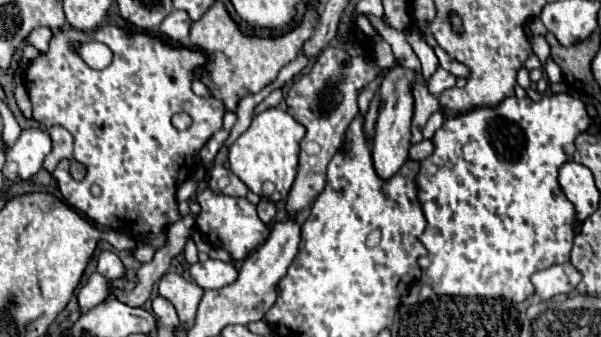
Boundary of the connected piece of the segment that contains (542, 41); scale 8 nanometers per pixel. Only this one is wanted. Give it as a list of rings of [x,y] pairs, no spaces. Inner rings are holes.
[[[536,35],[530,40],[532,51],[540,59],[543,65],[545,65],[549,55],[550,46],[546,41],[545,36]]]

